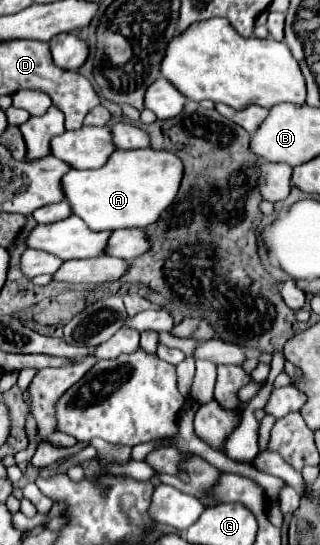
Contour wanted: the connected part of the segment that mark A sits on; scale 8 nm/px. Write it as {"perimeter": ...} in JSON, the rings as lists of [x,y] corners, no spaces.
{"perimeter":[[[116,150],[98,170],[70,170],[62,178],[62,190],[72,214],[82,218],[90,230],[146,228],[174,202],[180,180],[182,162],[170,152]]]}

